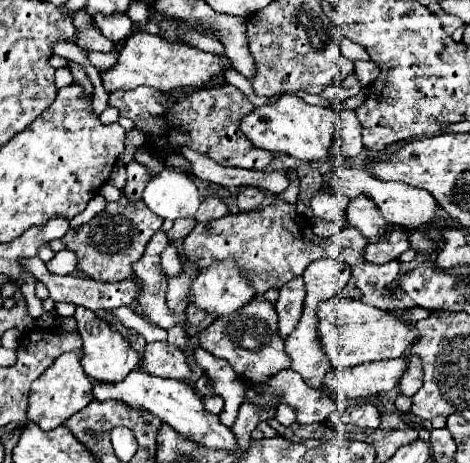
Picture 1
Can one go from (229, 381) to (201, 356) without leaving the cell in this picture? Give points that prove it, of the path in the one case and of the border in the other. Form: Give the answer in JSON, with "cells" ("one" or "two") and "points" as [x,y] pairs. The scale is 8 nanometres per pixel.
{"cells":"one","points":[[219,374]]}

